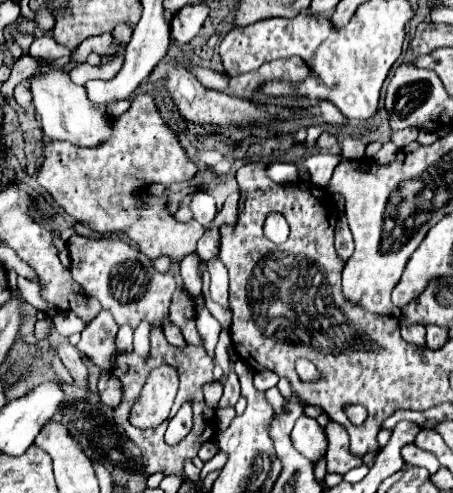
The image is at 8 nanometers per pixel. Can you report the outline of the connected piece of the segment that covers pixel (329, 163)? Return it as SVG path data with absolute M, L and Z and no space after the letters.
M312 154L304 160L304 166L310 170L312 174L312 182L316 186L326 186L328 178L332 176L334 168L338 166L340 156L338 154Z

